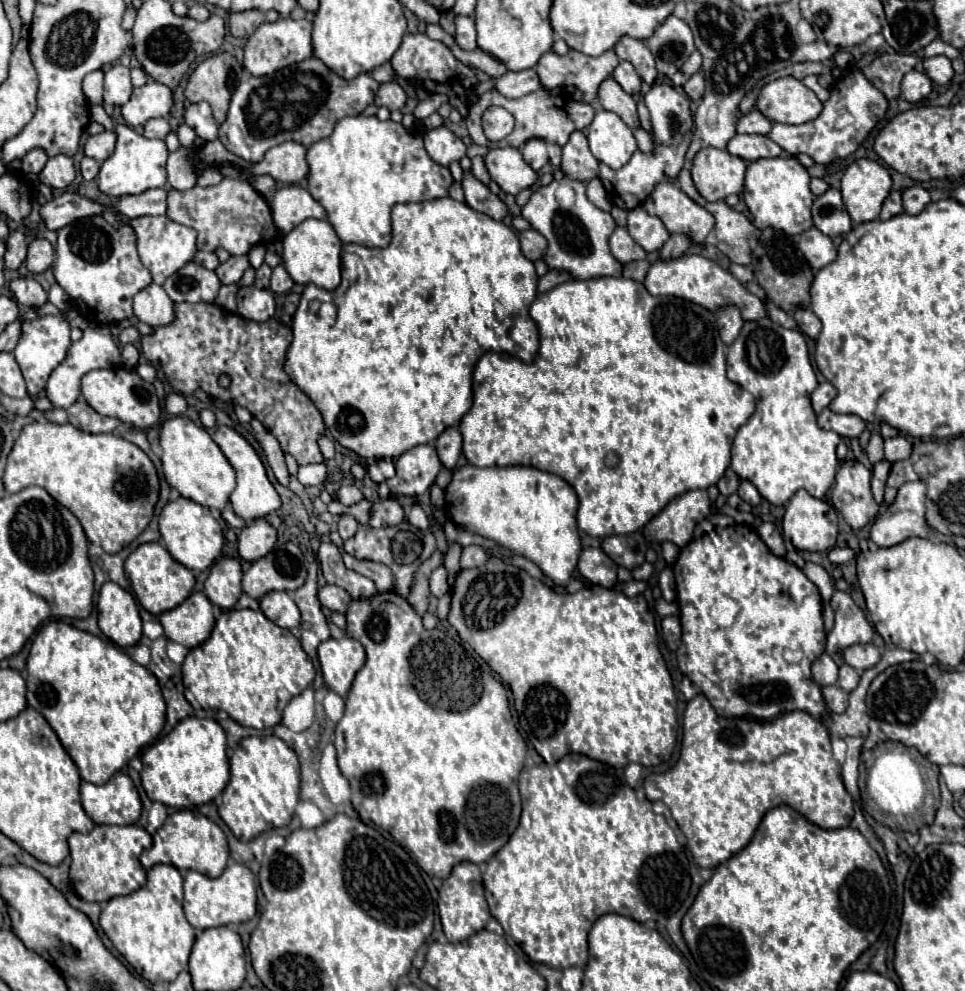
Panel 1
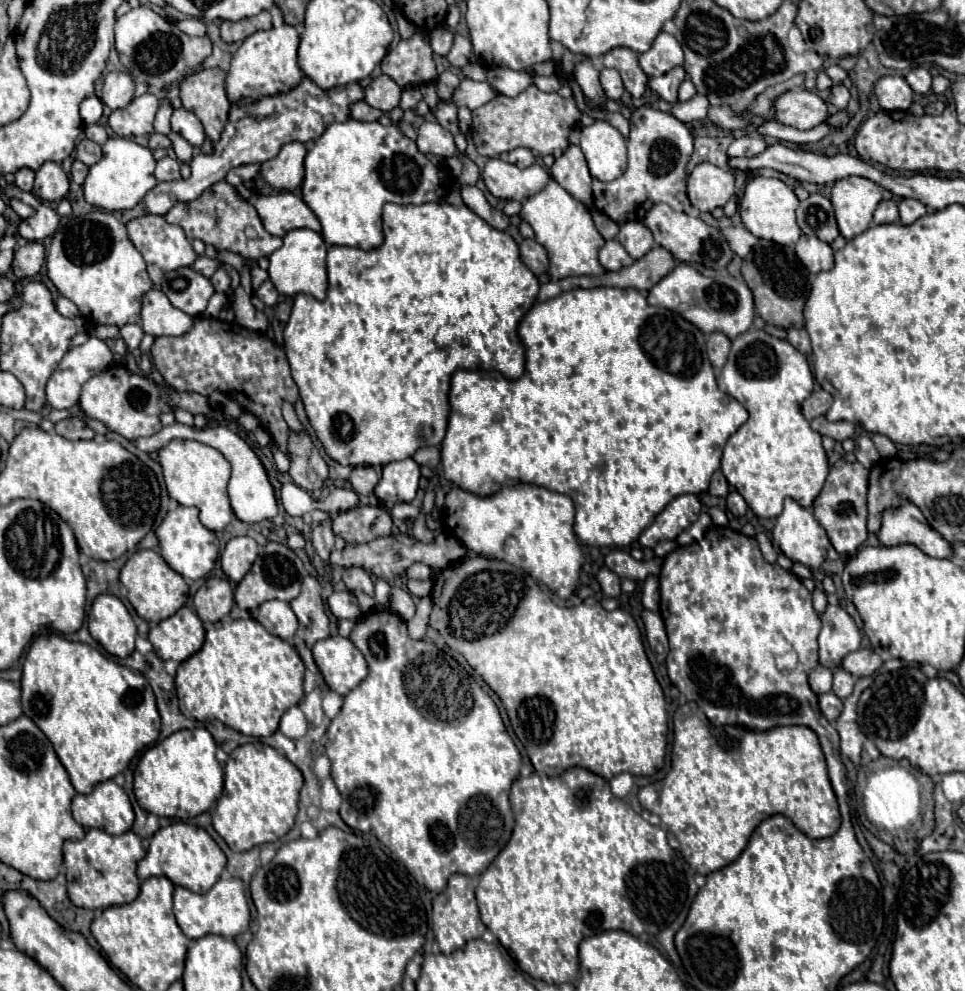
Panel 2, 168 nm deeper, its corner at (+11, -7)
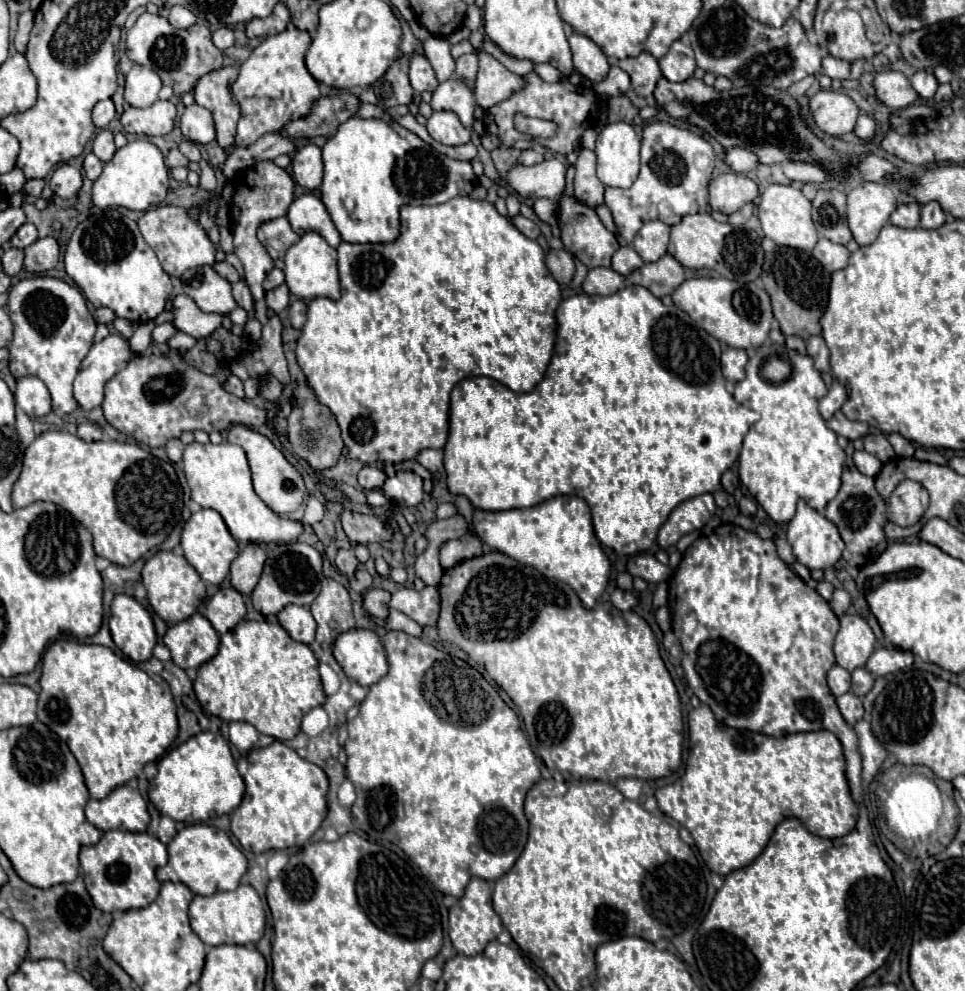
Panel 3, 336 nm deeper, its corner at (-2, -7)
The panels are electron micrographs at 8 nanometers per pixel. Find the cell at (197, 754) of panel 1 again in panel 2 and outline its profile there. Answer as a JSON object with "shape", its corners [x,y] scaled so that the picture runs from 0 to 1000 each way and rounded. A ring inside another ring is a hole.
{"shape":[[[187,736],[168,750],[155,754],[139,776],[139,804],[143,812],[164,824],[195,828],[218,818],[230,800],[232,778],[222,764],[224,748],[211,736]]]}

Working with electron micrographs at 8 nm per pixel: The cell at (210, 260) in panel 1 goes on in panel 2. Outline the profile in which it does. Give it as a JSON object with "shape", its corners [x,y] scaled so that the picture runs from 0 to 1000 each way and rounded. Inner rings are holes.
{"shape":[[[205,259],[205,261],[201,263],[199,271],[205,273],[205,275],[209,275],[211,280],[218,280],[218,277],[224,273],[224,263],[220,263],[220,261],[216,261],[216,259]]]}

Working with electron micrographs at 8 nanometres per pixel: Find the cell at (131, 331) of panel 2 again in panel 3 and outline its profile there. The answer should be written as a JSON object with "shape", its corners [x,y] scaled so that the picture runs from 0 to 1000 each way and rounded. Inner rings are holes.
{"shape":[[[167,326],[167,328],[163,328],[163,330],[159,332],[159,344],[161,344],[161,346],[173,346],[181,336],[183,336],[181,328],[177,328],[177,326]]]}

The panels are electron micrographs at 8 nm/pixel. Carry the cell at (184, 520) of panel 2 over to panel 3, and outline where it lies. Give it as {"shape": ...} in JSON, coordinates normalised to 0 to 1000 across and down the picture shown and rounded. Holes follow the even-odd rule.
{"shape":[[[208,514],[196,522],[196,526],[192,528],[190,538],[188,538],[188,552],[190,552],[192,564],[204,574],[204,578],[210,582],[210,586],[221,588],[221,590],[227,590],[235,582],[239,566],[248,558],[246,546],[239,542],[231,522],[221,514]]]}

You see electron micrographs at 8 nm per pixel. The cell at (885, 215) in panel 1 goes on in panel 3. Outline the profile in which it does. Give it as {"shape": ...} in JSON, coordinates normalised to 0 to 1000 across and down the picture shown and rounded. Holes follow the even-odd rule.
{"shape":[[[948,203],[940,207],[932,207],[923,217],[923,225],[936,231],[952,229],[952,221],[954,221],[954,207]]]}

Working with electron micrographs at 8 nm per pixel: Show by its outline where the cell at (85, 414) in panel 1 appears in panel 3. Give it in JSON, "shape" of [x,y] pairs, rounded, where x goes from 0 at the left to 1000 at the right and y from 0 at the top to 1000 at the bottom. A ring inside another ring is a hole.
{"shape":[[[84,427],[80,431],[80,439],[86,443],[86,445],[105,445],[107,443],[107,435],[105,431],[96,429],[96,427]]]}

